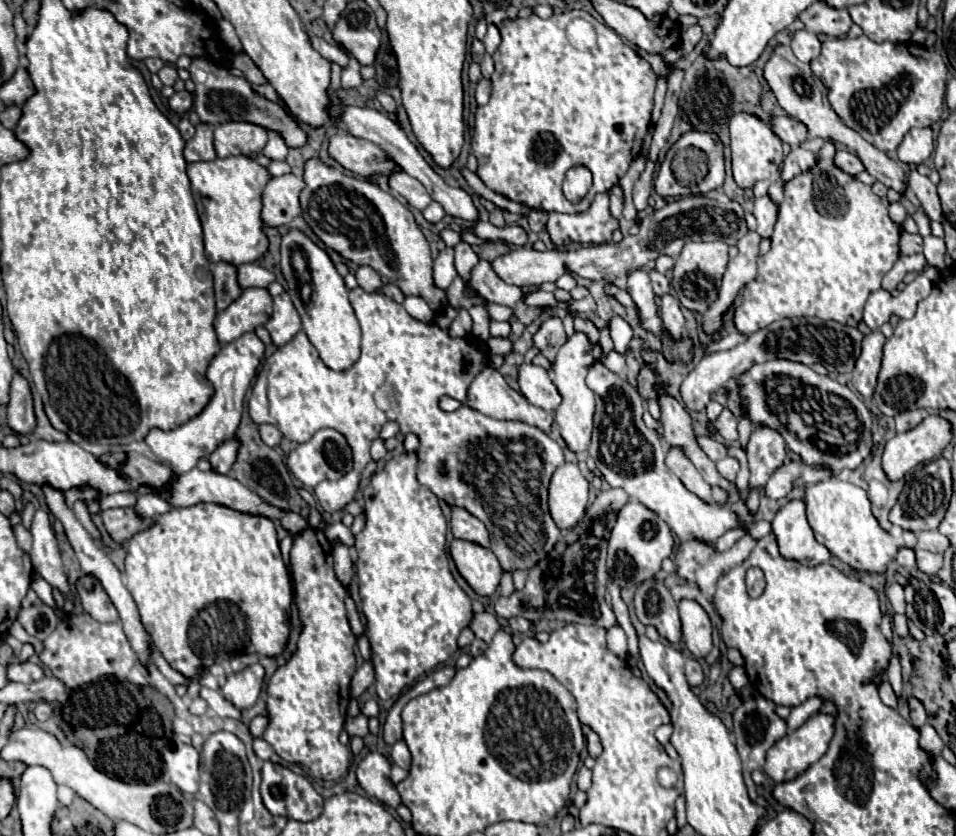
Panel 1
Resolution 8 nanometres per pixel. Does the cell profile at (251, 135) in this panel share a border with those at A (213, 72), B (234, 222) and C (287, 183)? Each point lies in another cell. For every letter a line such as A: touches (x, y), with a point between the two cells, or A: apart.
A: touches (245, 121)
B: touches (227, 156)
C: apart

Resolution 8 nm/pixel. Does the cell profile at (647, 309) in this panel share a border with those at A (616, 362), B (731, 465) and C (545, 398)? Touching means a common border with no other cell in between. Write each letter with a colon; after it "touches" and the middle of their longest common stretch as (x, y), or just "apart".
A: apart
B: apart
C: apart

